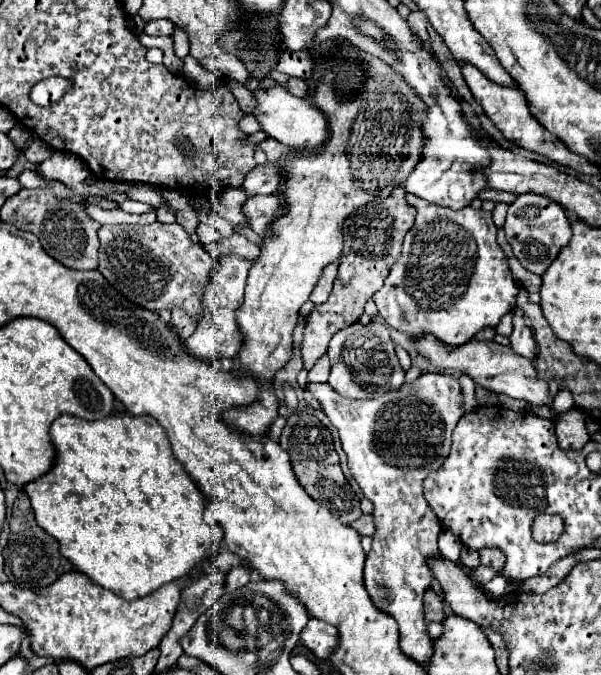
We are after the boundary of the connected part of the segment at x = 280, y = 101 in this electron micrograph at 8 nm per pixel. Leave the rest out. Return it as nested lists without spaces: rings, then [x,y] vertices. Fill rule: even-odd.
[[[275,84],[271,88],[257,88],[257,90],[253,90],[253,98],[257,102],[253,108],[253,116],[261,124],[261,130],[265,130],[271,138],[279,140],[285,146],[309,148],[309,150],[325,144],[327,120],[319,112],[319,108],[315,108],[309,100],[303,100],[303,98],[289,94],[281,84]]]

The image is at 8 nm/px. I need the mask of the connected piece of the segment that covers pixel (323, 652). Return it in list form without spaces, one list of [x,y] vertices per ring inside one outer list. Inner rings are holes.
[[[311,618],[299,638],[317,658],[327,658],[331,648],[335,648],[335,626]]]

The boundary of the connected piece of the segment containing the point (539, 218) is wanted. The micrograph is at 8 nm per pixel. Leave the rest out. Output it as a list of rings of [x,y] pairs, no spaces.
[[[539,194],[517,196],[517,200],[507,210],[507,220],[503,228],[515,258],[533,274],[543,274],[571,238],[571,224],[565,210],[555,204],[555,200],[547,200],[547,196]]]

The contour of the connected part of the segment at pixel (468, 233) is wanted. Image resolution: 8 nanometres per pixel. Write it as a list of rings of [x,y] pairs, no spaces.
[[[411,194],[407,200],[417,208],[417,220],[405,236],[399,262],[391,268],[385,286],[373,296],[379,316],[409,336],[431,332],[449,346],[465,344],[485,326],[495,328],[507,312],[515,310],[519,286],[511,276],[503,248],[497,244],[491,212],[471,206],[451,210]]]

